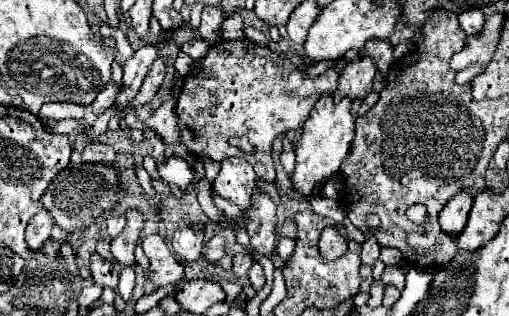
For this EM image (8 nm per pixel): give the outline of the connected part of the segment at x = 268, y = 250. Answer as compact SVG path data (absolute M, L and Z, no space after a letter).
M255 187L251 195L251 203L248 209L235 208L229 203L225 203L219 195L213 193L213 203L225 211L227 217L245 223L247 233L251 237L251 245L265 257L269 257L275 249L277 241L277 215L275 209L277 205L271 201L267 193L263 193L259 187Z

